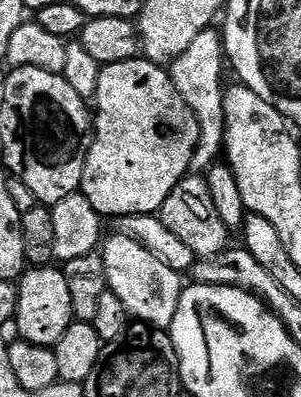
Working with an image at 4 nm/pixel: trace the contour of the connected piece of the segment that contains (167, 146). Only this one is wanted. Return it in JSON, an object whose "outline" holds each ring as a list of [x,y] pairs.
{"outline":[[[144,58],[106,64],[99,74],[95,119],[79,191],[102,218],[160,213],[167,194],[190,169],[200,133],[195,114],[162,65]]]}

